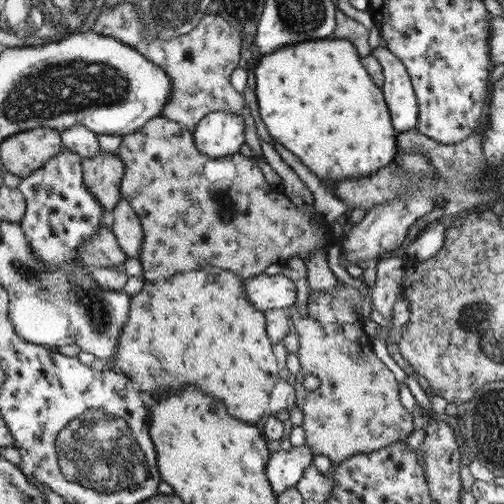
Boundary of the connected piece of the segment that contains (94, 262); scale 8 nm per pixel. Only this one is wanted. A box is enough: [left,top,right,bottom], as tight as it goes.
[78,228,127,271]

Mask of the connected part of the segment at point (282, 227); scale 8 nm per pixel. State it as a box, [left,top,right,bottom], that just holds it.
[118,117,328,282]

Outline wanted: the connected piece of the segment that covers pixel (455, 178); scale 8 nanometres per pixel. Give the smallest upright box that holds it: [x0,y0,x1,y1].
[396,129,503,222]

